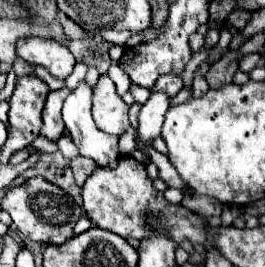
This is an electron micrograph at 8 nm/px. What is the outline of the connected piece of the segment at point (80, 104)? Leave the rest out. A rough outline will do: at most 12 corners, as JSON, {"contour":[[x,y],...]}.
{"contour":[[81,81],[63,121],[83,157],[113,167],[119,139],[91,117],[93,87]]}

